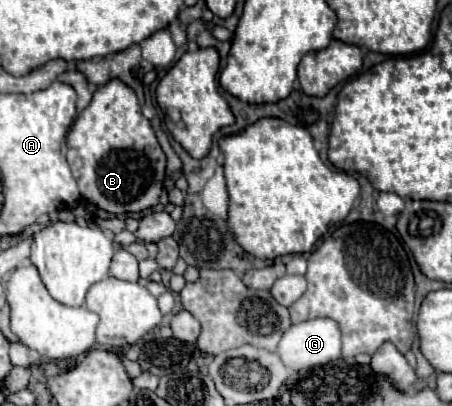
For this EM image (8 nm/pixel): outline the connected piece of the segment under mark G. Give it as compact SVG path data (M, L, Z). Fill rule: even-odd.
M332 319L292 325L280 339L278 355L290 369L312 369L340 359L340 331Z

